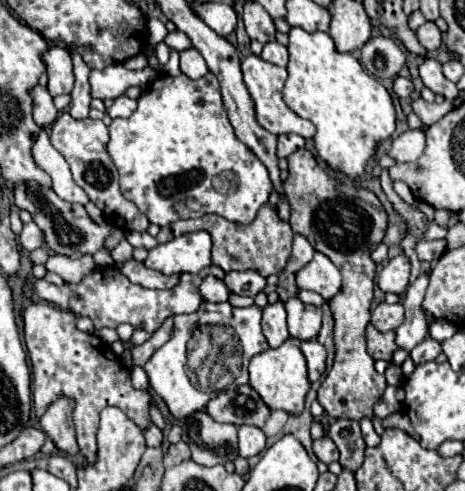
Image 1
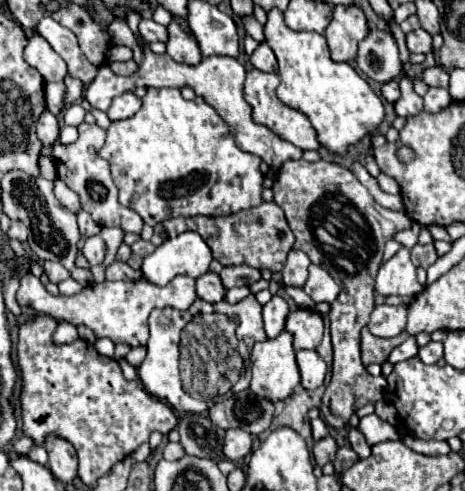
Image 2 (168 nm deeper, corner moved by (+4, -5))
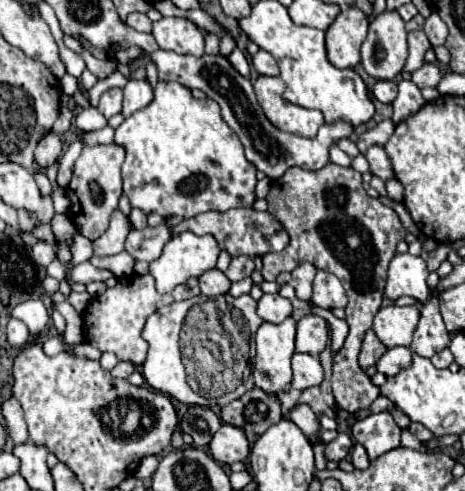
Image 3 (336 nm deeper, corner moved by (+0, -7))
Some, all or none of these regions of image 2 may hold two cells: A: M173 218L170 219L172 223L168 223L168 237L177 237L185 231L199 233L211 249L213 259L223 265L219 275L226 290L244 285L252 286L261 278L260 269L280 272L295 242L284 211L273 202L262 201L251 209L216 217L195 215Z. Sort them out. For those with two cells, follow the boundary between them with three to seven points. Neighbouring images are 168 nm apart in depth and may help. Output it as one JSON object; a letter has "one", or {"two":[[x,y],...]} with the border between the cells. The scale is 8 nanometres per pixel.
{"A":{"two":[[223,266],[245,262],[258,270]]}}

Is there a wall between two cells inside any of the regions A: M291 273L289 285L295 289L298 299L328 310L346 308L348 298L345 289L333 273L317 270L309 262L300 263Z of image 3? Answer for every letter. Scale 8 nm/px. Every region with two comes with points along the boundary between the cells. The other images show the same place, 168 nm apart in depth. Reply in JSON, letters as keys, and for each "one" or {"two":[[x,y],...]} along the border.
{"A":{"two":[[317,270],[312,282],[311,301]]}}

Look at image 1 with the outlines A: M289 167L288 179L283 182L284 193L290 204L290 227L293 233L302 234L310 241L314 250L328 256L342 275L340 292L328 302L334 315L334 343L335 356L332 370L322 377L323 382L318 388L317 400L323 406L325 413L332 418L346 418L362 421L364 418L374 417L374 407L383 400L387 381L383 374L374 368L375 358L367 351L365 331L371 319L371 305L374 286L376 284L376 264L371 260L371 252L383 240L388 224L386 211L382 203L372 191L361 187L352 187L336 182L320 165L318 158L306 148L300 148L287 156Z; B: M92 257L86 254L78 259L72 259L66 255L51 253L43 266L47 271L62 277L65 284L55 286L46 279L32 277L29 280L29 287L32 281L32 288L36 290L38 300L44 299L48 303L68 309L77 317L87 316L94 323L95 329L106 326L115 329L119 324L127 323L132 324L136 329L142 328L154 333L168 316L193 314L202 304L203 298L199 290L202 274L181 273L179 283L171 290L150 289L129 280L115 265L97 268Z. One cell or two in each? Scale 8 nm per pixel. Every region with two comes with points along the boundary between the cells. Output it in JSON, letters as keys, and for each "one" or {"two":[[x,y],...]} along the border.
{"A":"one","B":{"two":[[96,268],[77,283],[65,284]]}}

